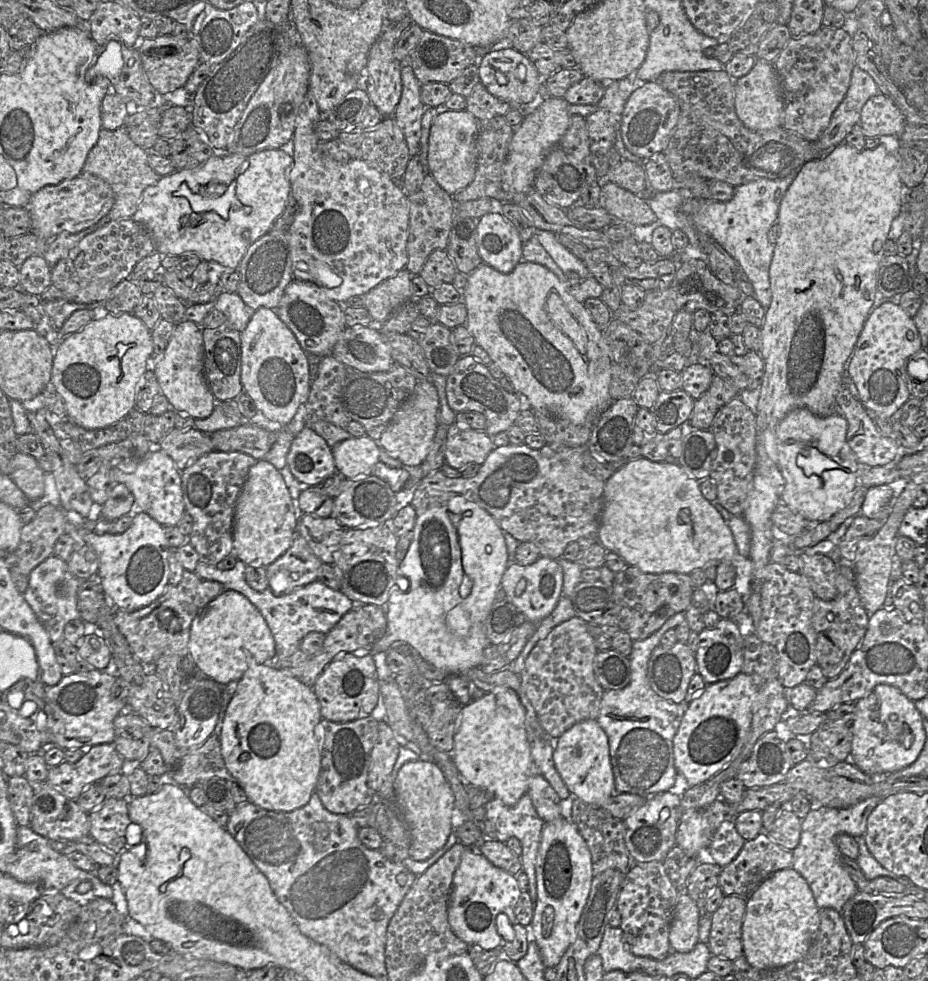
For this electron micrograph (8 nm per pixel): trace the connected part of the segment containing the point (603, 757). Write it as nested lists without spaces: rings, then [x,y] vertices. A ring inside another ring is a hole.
[[[596,720],[581,721],[556,739],[553,760],[571,796],[591,806],[603,806],[610,797],[617,793],[608,737]]]

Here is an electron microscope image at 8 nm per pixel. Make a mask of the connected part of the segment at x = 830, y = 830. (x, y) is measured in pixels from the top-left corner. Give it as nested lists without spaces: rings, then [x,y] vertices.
[[[872,796],[847,808],[814,806],[802,820],[800,840],[793,850],[791,868],[806,880],[819,909],[832,908],[842,915],[844,904],[858,892],[854,880],[840,862],[841,852],[835,843],[835,836],[839,833],[863,836],[868,817],[881,800]]]

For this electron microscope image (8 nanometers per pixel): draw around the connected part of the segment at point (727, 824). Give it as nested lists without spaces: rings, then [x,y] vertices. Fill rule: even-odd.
[[[726,819],[714,831],[708,852],[712,863],[724,868],[738,855],[745,839],[737,832],[734,820]]]

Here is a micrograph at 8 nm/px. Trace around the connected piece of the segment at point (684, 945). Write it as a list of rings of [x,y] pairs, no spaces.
[[[680,894],[669,930],[671,950],[688,953],[699,942],[699,909],[688,894]]]

